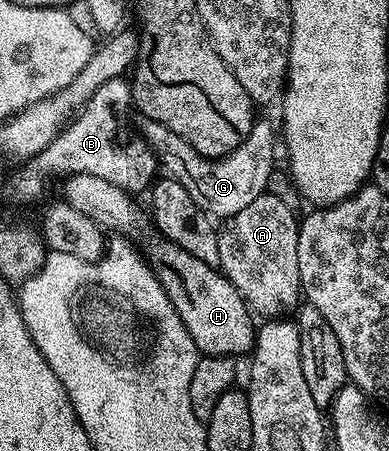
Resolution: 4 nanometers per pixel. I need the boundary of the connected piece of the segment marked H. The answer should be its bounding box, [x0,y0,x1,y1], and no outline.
[66,175,258,357]

